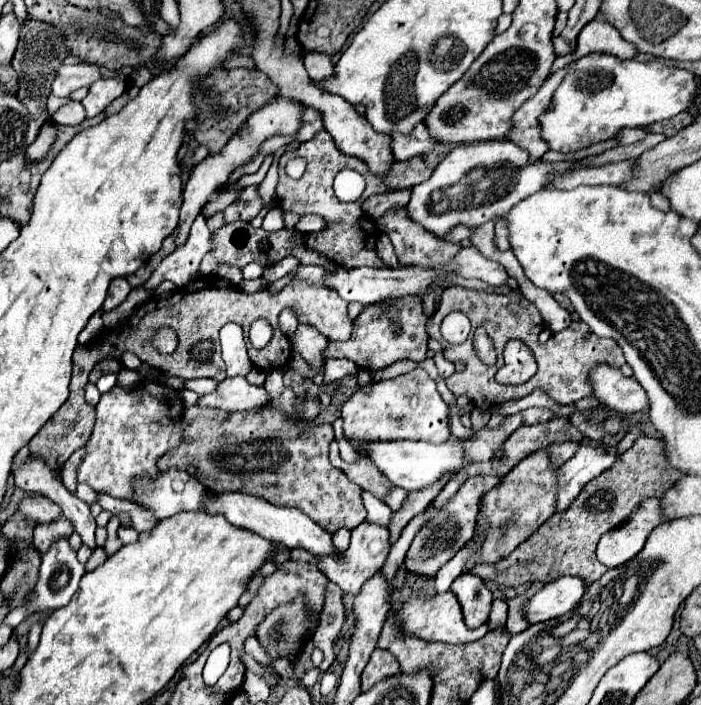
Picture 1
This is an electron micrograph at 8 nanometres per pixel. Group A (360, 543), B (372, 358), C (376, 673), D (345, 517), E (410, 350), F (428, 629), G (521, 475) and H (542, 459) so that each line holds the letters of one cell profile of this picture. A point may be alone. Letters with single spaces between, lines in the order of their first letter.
A
B E
C
D
F
G H

